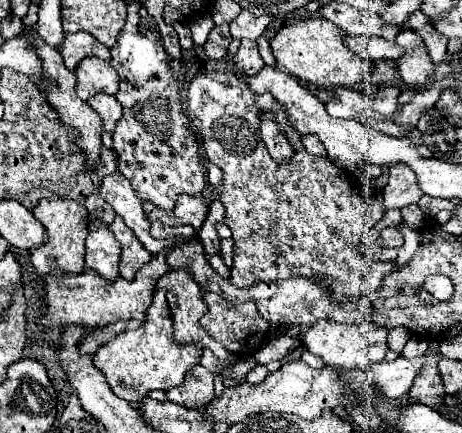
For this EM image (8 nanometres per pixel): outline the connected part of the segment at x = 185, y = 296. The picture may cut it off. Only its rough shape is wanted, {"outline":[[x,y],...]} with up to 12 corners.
{"outline":[[169,272],[157,288],[167,292],[175,340],[201,342],[219,360],[227,352],[199,318],[207,312],[189,272]]}

